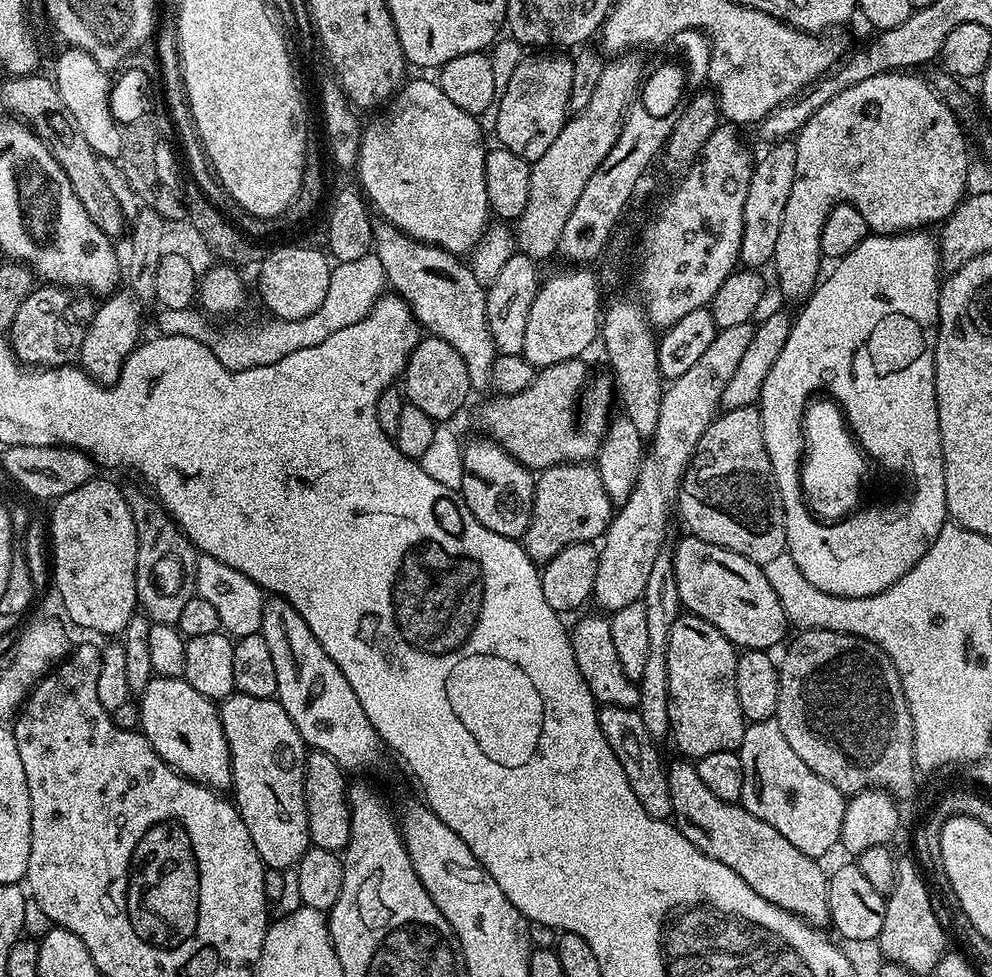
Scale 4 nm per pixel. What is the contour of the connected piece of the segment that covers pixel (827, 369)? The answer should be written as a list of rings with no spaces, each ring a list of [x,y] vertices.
[[[913,230],[895,234],[870,234],[857,248],[850,250],[850,254],[835,261],[833,268],[836,269],[817,283],[811,296],[803,301],[801,308],[804,309],[795,313],[786,346],[782,346],[782,354],[778,354],[778,362],[774,362],[762,386],[758,407],[762,416],[766,454],[770,454],[770,466],[780,488],[784,507],[786,551],[794,558],[798,570],[806,574],[806,582],[814,582],[814,586],[826,594],[866,598],[894,586],[894,582],[898,582],[898,578],[902,578],[902,574],[906,574],[906,570],[914,567],[918,558],[930,550],[942,526],[949,519],[936,405],[936,330],[940,326],[938,302],[942,272],[938,240],[930,233],[928,230]]]

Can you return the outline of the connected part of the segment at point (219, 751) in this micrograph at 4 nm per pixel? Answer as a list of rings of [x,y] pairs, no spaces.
[[[156,676],[139,697],[139,731],[171,768],[186,780],[213,790],[232,787],[232,763],[217,705],[183,678]]]

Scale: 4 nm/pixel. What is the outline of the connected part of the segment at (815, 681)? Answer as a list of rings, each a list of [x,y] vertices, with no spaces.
[[[809,628],[801,631],[797,636],[800,637],[792,645],[790,645],[791,643],[787,645],[787,648],[789,648],[788,653],[784,656],[784,661],[781,659],[778,664],[780,685],[778,686],[778,706],[774,717],[778,726],[782,726],[782,734],[786,734],[786,742],[790,742],[794,754],[798,754],[798,758],[802,758],[802,762],[806,762],[806,766],[810,766],[810,770],[814,770],[814,774],[818,774],[818,778],[826,778],[826,782],[830,782],[830,786],[834,786],[838,791],[845,794],[855,794],[864,792],[868,788],[874,788],[891,794],[900,802],[903,802],[907,796],[914,795],[916,792],[916,776],[918,777],[916,759],[914,758],[914,726],[902,690],[900,675],[894,666],[894,662],[890,662],[890,658],[874,642],[851,636],[845,632]]]

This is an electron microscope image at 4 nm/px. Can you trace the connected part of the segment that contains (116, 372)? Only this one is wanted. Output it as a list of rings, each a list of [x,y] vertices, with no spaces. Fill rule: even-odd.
[[[118,290],[105,297],[98,305],[83,339],[78,360],[82,369],[100,384],[115,384],[122,374],[126,358],[140,342],[141,305],[128,290]],[[103,300],[105,300],[103,302]]]

